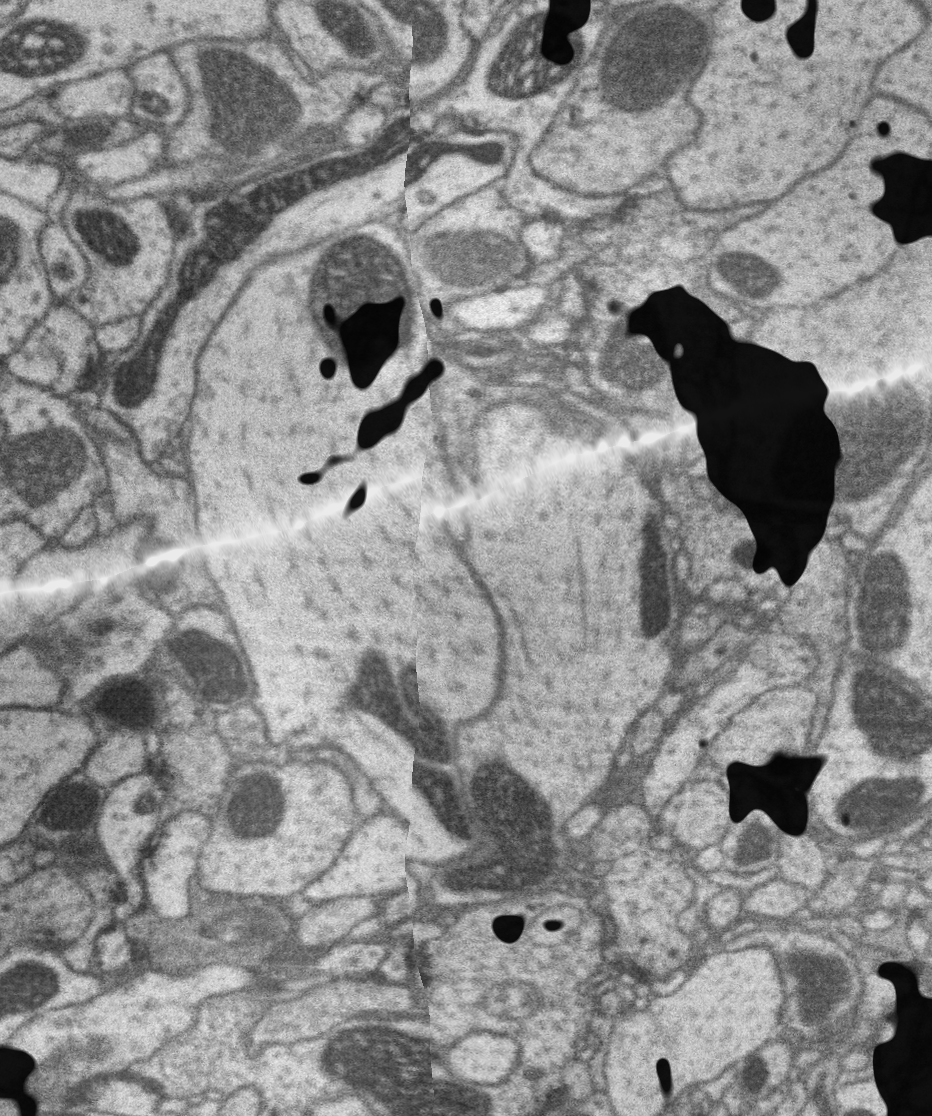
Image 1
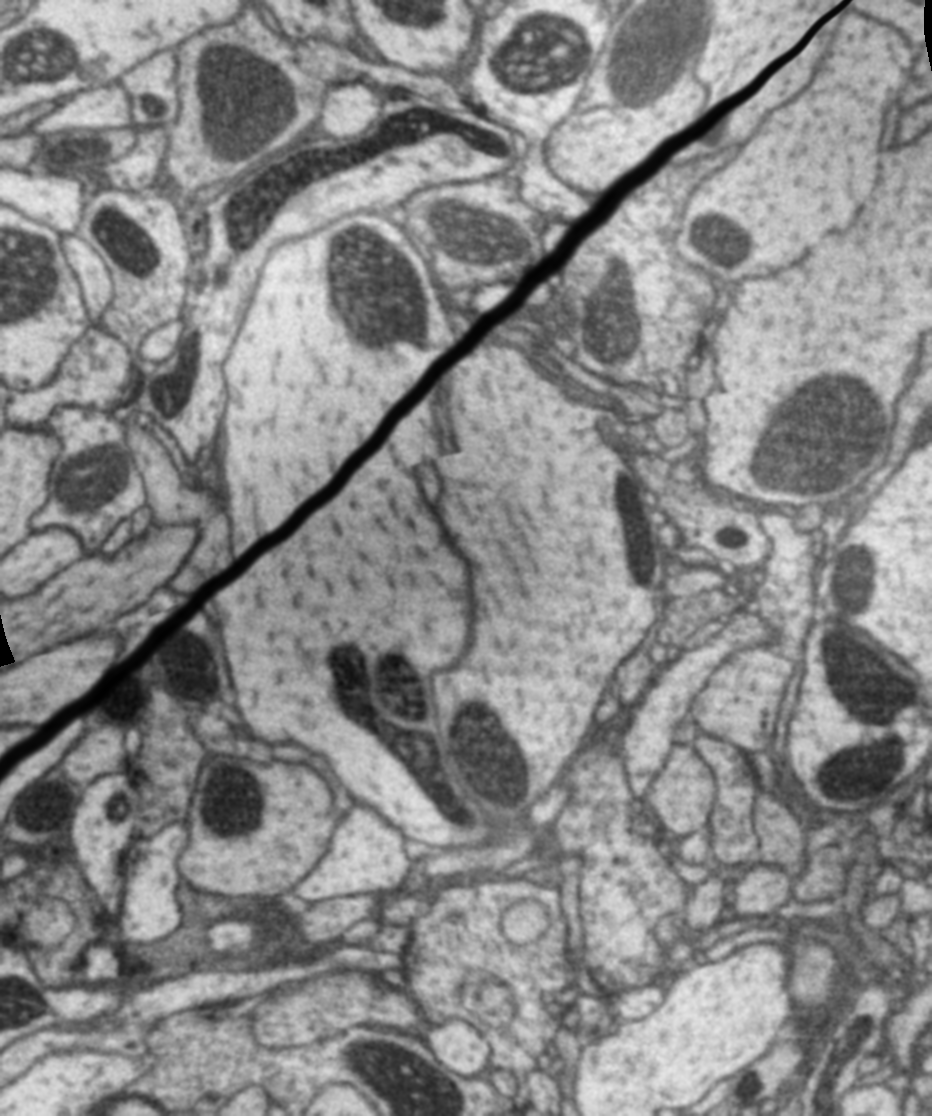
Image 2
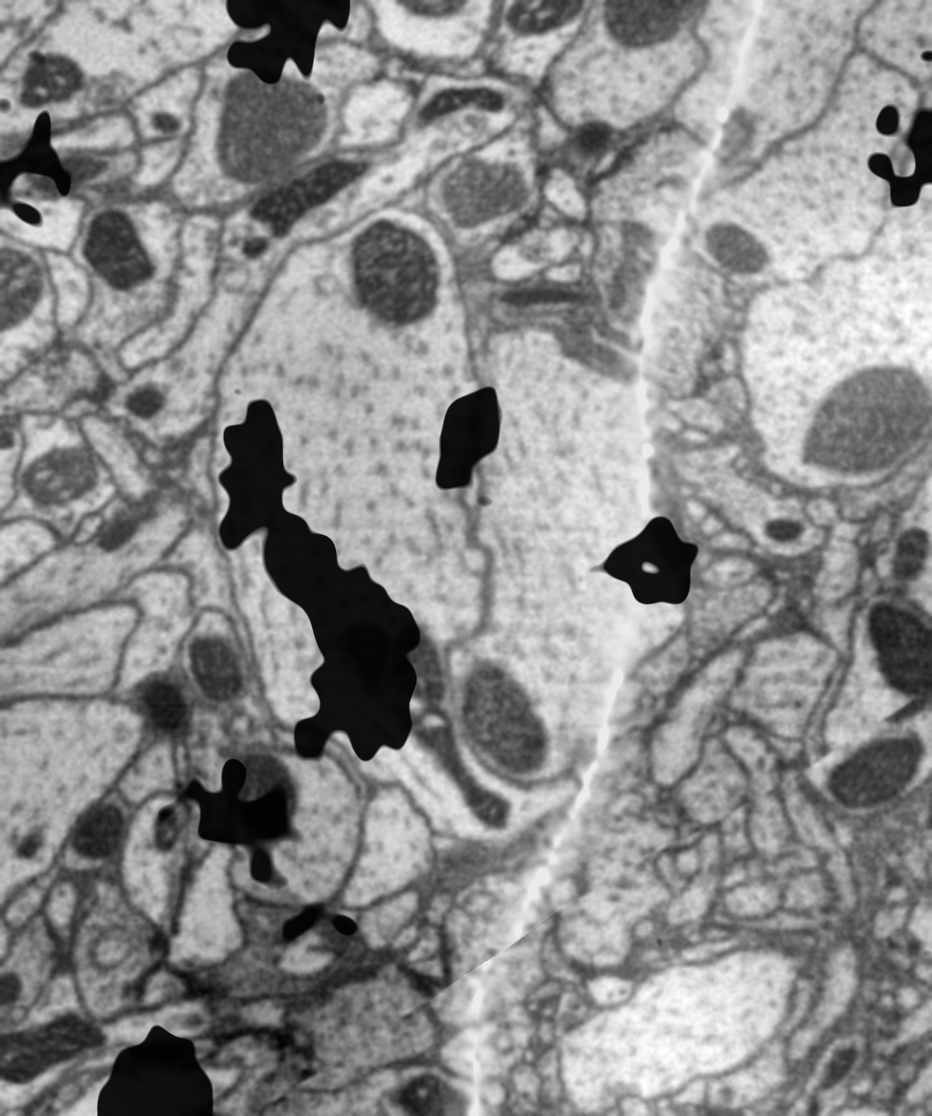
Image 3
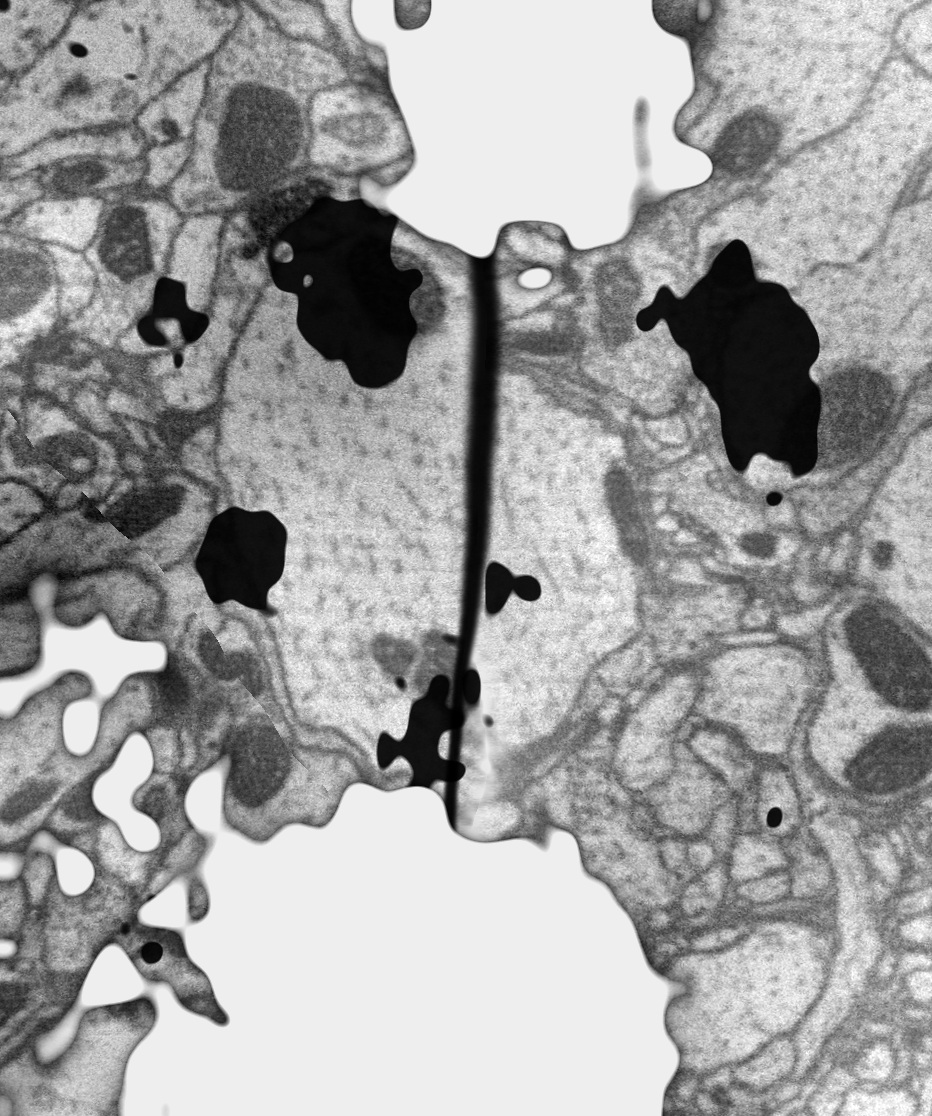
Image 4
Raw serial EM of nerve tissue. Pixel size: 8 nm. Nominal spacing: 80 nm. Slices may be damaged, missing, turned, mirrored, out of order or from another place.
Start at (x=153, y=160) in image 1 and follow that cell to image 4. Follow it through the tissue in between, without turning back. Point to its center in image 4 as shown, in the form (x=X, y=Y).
(x=163, y=162)

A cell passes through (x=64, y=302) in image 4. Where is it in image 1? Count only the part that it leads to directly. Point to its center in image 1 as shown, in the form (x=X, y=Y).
(x=66, y=267)

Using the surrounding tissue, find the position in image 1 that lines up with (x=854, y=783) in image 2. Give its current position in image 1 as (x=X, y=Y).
(x=873, y=805)

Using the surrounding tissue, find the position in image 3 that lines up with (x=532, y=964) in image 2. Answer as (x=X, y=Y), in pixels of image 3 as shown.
(x=519, y=968)

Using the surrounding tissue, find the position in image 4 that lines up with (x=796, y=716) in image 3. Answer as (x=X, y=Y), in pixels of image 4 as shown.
(x=778, y=732)

